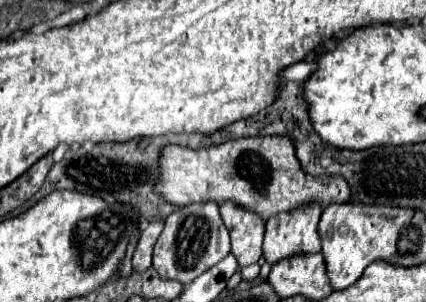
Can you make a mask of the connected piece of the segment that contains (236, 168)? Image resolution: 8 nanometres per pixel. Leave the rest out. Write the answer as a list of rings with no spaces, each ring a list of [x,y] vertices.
[[[288,135],[234,139],[206,149],[188,149],[180,145],[164,147],[160,155],[160,181],[156,183],[156,193],[174,205],[234,201],[236,205],[260,213],[264,219],[292,211],[304,203],[316,201],[322,207],[328,207],[350,199],[350,187],[344,177],[312,177],[302,171],[294,151],[294,141]]]

